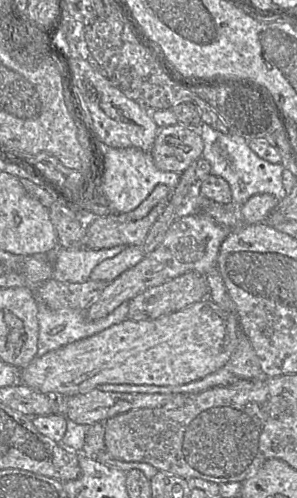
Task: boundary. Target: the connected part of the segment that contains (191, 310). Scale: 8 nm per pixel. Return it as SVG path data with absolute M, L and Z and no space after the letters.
M210 297L204 298L154 320L125 319L98 334L35 357L21 369L21 383L39 393L61 396L85 394L103 384L179 386L202 379L223 368L238 343L240 332L236 314L224 310Z

